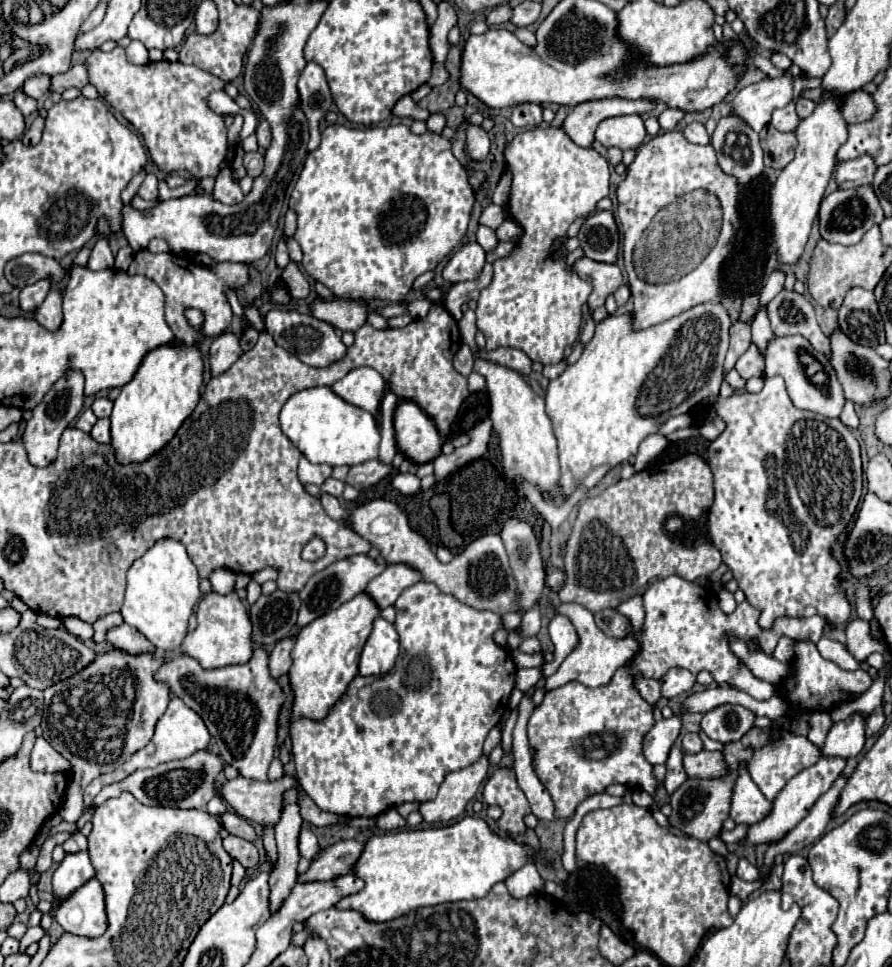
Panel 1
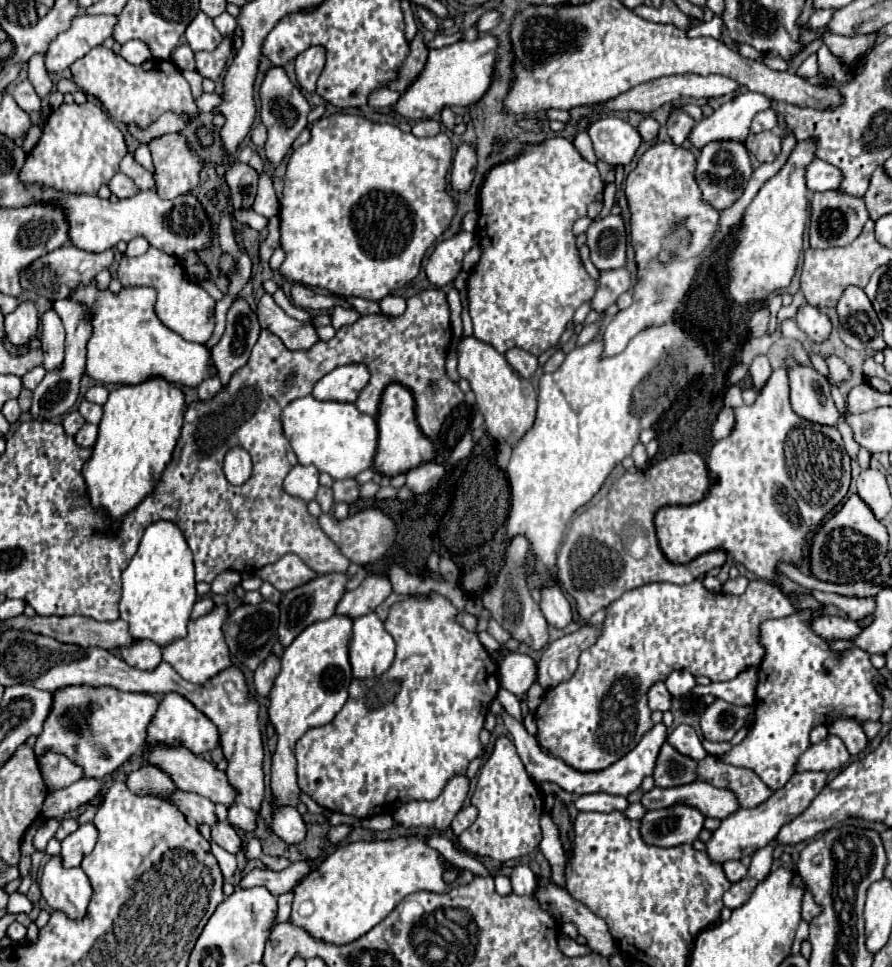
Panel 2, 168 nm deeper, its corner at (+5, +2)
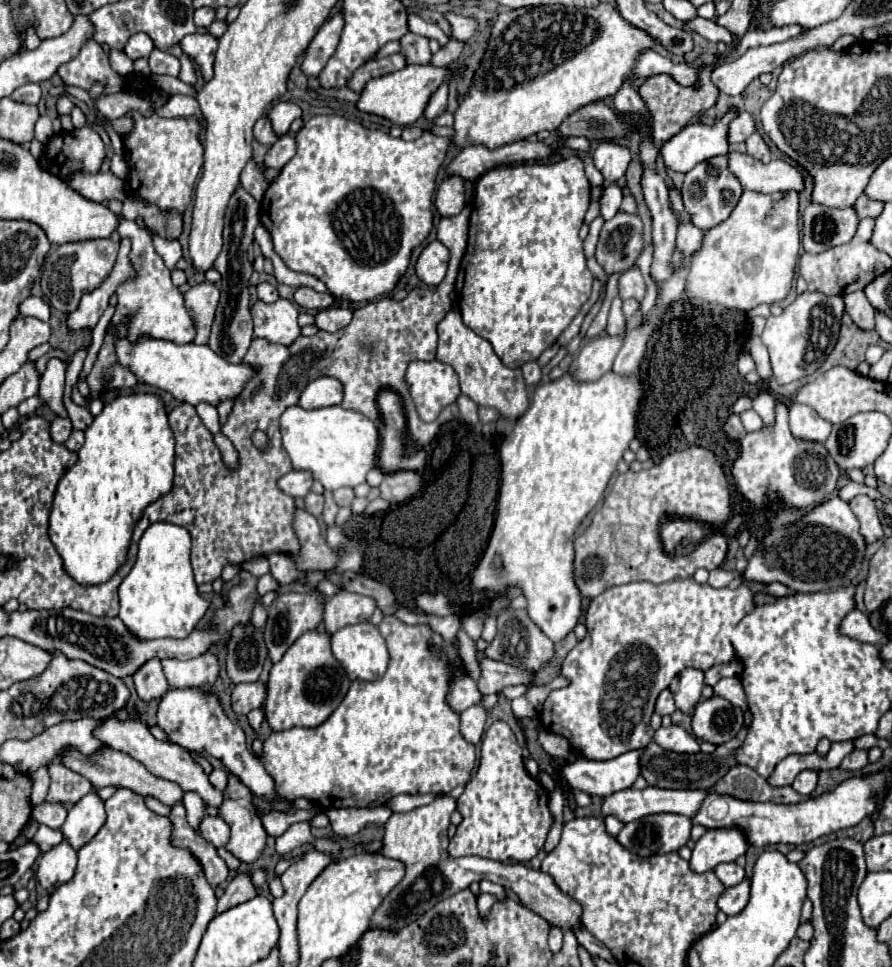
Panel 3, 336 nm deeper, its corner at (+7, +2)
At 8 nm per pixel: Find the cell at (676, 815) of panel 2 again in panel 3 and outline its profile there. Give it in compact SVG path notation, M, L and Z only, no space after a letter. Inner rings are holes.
M650 814L624 824L616 840L638 856L668 854L690 840L692 820L682 814Z

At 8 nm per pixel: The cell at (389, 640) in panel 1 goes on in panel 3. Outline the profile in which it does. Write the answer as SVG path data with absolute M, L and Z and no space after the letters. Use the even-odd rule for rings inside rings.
M372 622L352 624L352 626L346 626L334 632L332 634L332 654L344 666L350 680L378 680L380 676L384 676L388 662L390 662L386 640L380 634L378 626L374 626Z

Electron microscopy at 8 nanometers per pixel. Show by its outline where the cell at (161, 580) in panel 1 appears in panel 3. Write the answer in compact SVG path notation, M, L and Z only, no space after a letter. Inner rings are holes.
M154 522L146 528L138 544L138 556L118 588L120 614L118 618L136 638L186 638L198 620L210 608L194 582L190 566L190 534L186 528L170 522Z

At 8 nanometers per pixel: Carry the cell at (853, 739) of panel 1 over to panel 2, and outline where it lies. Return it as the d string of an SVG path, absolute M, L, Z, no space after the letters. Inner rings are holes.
M828 736L820 744L810 746L796 764L796 772L806 772L806 770L836 770L842 768L850 762L850 754L844 746L844 742L838 736Z

